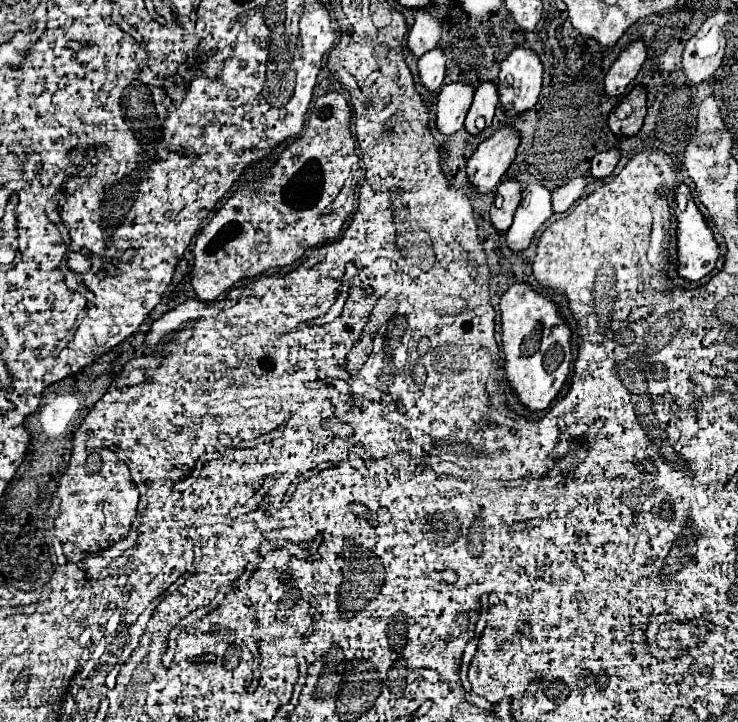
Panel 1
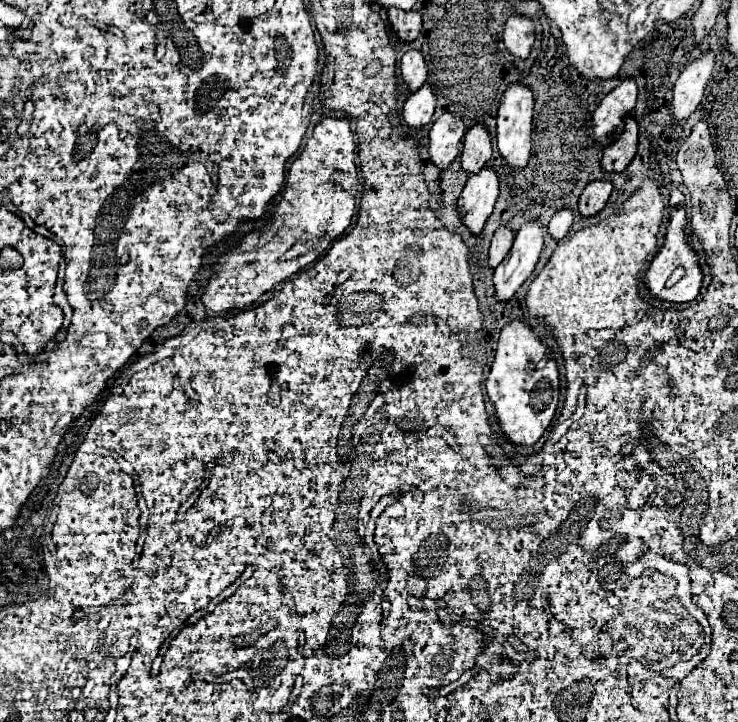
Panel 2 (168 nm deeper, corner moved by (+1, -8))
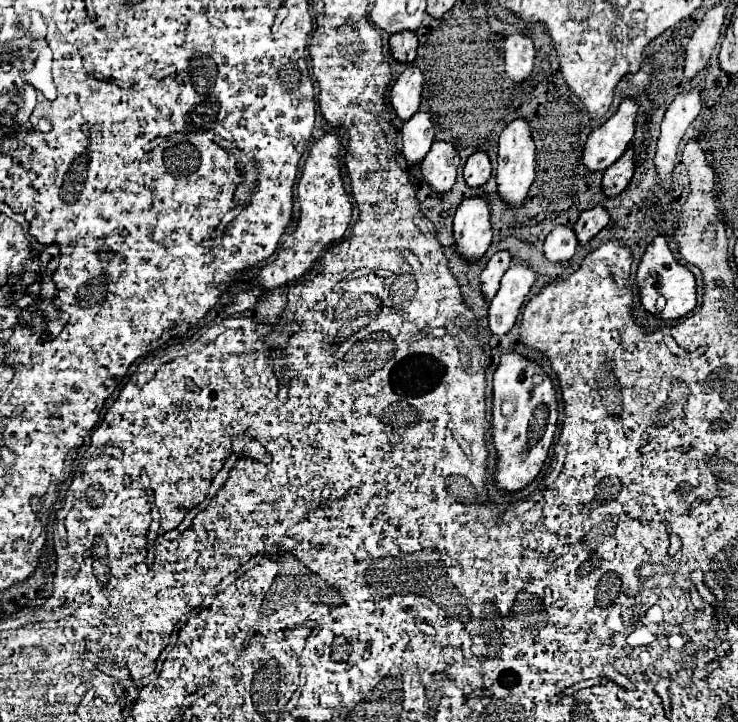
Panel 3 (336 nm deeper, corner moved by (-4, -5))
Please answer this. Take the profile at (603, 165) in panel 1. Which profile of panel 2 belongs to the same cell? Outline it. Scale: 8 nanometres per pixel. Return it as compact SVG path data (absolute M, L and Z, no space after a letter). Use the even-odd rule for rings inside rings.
M593 180L591 184L587 184L583 194L579 196L579 212L583 216L597 214L609 200L611 190L613 190L613 184L609 180Z

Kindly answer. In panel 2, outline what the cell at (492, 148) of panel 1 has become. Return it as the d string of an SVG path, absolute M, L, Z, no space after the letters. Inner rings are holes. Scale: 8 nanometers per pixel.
M485 166L479 174L467 176L465 188L459 196L459 216L473 234L479 234L483 230L485 220L493 212L497 194L499 194L499 176L495 168Z

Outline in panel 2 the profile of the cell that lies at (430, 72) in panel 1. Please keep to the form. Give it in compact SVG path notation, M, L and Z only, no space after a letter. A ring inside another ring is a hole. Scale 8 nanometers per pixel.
M425 82L419 90L415 90L415 94L411 94L403 106L403 118L407 122L407 126L419 128L431 122L433 118L433 110L437 104L437 96L435 90L429 82Z

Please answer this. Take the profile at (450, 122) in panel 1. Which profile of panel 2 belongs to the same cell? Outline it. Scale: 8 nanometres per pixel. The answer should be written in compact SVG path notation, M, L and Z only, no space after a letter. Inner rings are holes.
M445 110L429 130L429 160L439 168L447 168L459 154L463 132L463 120L457 114Z

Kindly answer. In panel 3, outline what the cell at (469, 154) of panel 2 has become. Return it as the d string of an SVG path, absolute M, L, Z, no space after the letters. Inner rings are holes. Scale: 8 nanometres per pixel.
M478 151L474 153L466 165L464 165L464 181L468 187L476 189L476 187L482 187L486 185L486 181L490 179L490 173L492 173L492 167L490 167L490 159L486 153Z

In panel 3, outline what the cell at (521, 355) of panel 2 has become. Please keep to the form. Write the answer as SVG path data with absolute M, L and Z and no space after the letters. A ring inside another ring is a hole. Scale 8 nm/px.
M516 351L504 353L494 373L492 439L498 455L494 485L504 493L520 491L538 477L556 433L556 421L558 421L556 391L548 377L544 377L544 381L536 385L534 375L544 375L542 367L538 363L524 359ZM506 403L514 407L512 415L506 415Z

